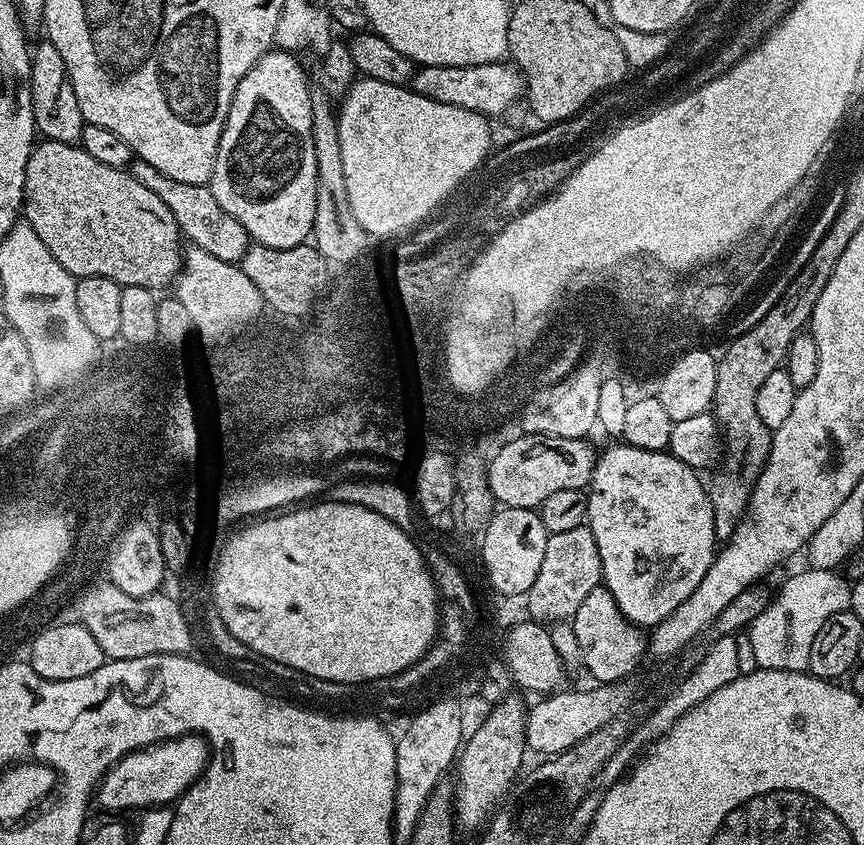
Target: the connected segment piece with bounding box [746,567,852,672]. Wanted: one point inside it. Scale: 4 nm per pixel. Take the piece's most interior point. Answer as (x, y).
(782, 636)

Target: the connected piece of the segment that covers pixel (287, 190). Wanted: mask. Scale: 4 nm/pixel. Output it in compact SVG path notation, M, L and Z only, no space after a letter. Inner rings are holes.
M269 50L238 82L210 181L218 206L234 214L255 243L271 248L293 248L313 235L318 172L311 129L313 91L296 60L291 52Z

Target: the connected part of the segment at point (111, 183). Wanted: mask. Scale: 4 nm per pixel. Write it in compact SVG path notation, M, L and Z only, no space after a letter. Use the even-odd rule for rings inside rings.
M41 139L33 147L24 167L22 216L34 234L46 242L46 250L74 277L101 276L126 288L142 286L161 290L180 274L182 233L166 202L154 190L146 190L142 182L132 177L131 171L102 166L98 158L90 158L79 144Z

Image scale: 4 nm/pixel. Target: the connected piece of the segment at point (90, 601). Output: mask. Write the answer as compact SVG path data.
M105 583L105 588L89 587L78 604L79 623L90 630L107 659L129 660L159 655L187 655L194 633L181 612L181 603L164 592L148 596L132 596Z

